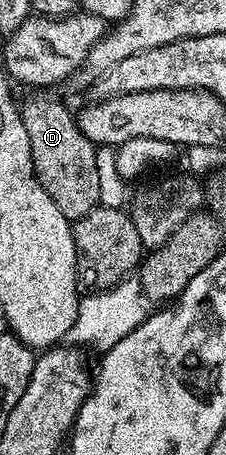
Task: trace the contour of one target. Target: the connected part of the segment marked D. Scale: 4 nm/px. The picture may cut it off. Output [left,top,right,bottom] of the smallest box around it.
[21,92,103,220]

